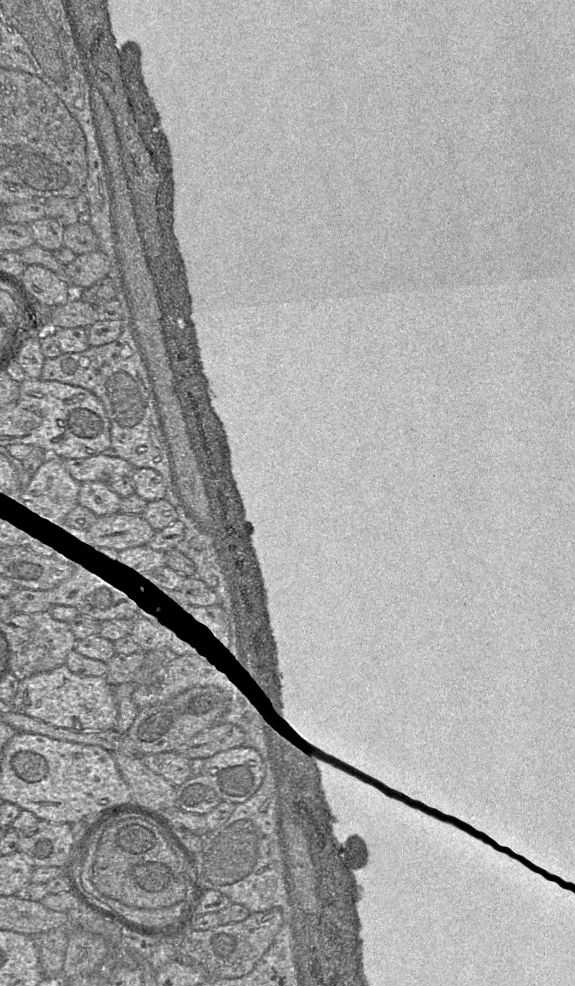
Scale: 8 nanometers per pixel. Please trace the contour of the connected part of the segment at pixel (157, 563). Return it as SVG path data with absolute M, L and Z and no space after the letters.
M148 544L122 550L116 567L122 572L135 575L143 570L158 570L166 565L166 551L155 550Z

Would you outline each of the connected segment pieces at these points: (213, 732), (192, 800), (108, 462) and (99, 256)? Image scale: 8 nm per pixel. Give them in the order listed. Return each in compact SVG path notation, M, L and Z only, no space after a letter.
M220 722L196 734L181 745L176 752L190 760L194 758L207 759L219 752L241 747L244 742L245 735L238 726Z
M202 775L191 776L176 787L177 807L188 813L206 815L222 801Z
M106 454L63 459L63 465L79 483L88 481L108 483L119 477L132 476L134 469L137 469L124 459Z
M96 250L77 255L66 268L72 288L83 290L108 276L109 260L103 252Z

